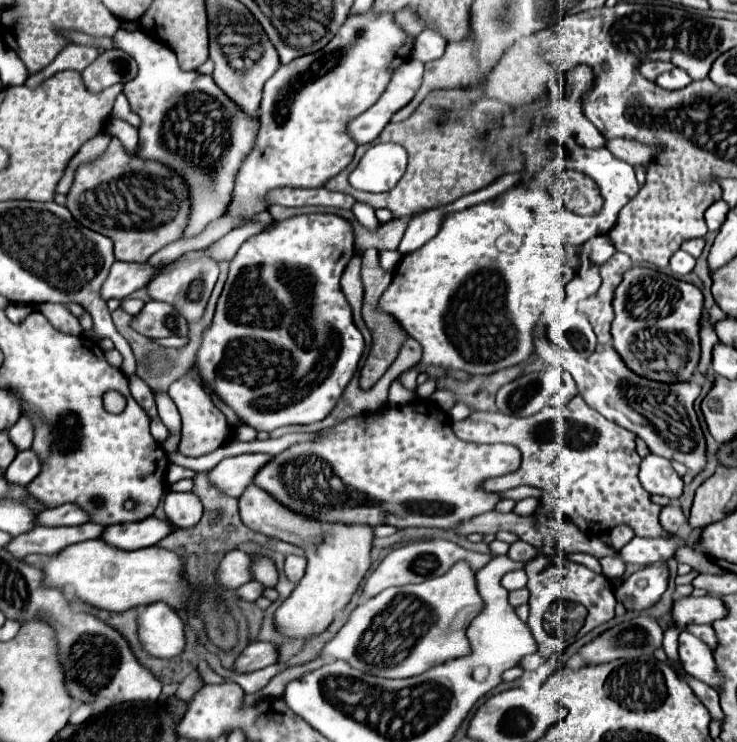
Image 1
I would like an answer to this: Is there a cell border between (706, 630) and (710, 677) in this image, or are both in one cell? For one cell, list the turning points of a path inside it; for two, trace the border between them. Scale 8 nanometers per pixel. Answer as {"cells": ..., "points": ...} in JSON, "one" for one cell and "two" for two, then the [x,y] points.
{"cells":"two","points":[[685,629],[687,632],[699,637],[699,640],[705,641],[706,645],[713,652]]}

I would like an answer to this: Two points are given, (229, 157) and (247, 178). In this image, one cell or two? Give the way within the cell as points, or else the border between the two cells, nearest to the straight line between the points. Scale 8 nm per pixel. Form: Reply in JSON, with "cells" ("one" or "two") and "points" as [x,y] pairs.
{"cells":"two","points":[[213,221],[223,216],[230,206],[238,171],[256,144],[258,131],[260,130],[258,116]]}

